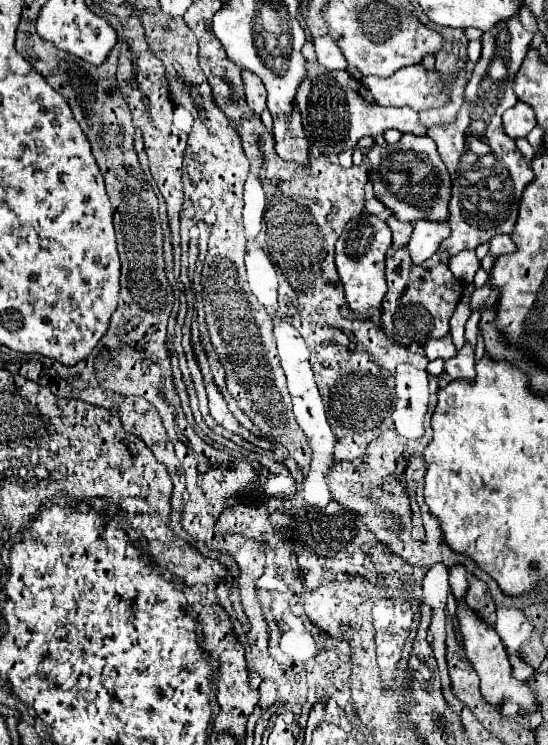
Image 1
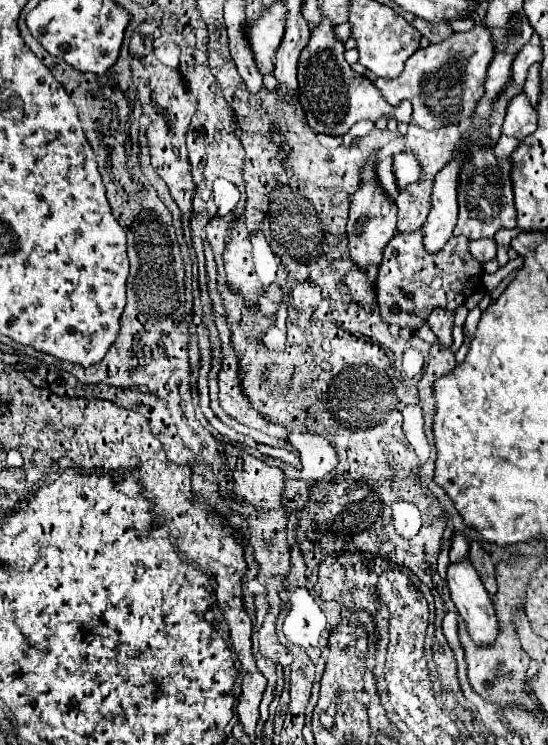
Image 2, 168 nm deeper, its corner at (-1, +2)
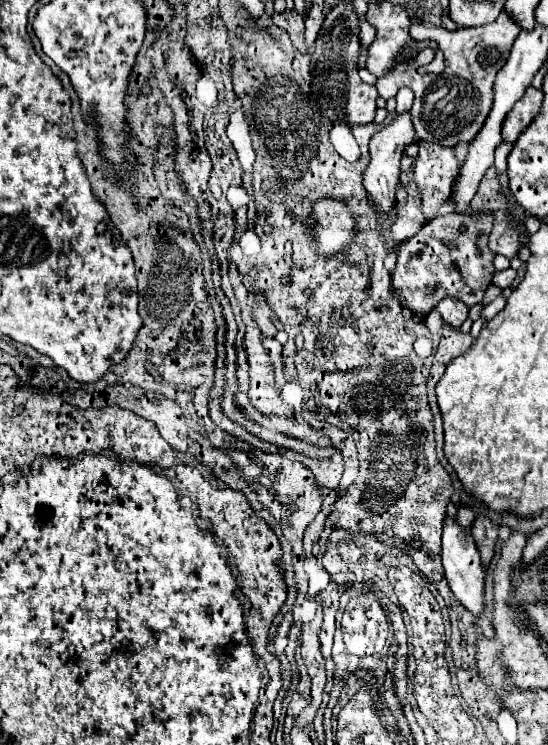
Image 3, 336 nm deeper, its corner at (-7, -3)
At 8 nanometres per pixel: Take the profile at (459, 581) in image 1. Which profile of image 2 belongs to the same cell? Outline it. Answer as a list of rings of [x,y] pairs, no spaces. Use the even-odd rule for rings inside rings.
[[[454,533],[452,537],[452,549],[450,549],[450,559],[456,563],[460,557],[468,555],[468,539],[462,533]]]

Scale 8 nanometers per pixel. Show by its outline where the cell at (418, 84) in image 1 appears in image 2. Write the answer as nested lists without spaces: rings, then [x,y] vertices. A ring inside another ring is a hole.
[[[476,23],[474,29],[464,31],[464,33],[452,33],[448,39],[428,45],[426,49],[418,49],[404,65],[404,71],[396,79],[376,79],[374,85],[380,89],[382,97],[390,105],[398,105],[402,99],[408,99],[414,107],[412,111],[412,123],[422,127],[422,129],[438,129],[444,125],[458,125],[464,117],[472,117],[476,103],[484,95],[484,81],[486,81],[486,71],[488,65],[494,57],[494,43],[492,43],[492,33],[484,23]]]

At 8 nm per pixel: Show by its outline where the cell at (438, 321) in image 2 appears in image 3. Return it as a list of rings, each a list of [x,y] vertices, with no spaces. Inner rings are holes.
[[[454,298],[442,300],[442,302],[436,306],[436,310],[442,314],[444,322],[446,322],[450,328],[454,328],[454,330],[458,330],[458,328],[462,326],[462,322],[468,318],[468,306],[462,304],[460,300],[454,300]]]

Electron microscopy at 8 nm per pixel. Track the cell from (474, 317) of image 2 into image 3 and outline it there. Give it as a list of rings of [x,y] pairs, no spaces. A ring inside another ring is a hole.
[[[498,296],[494,302],[490,302],[488,306],[484,306],[484,310],[482,310],[482,314],[480,314],[480,318],[484,318],[486,322],[488,320],[492,320],[502,308],[504,308],[504,304],[506,304],[506,298],[502,298],[502,296]]]

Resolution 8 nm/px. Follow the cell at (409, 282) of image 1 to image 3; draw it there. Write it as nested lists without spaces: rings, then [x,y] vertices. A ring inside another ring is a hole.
[[[446,214],[422,226],[418,234],[404,240],[398,250],[398,262],[392,272],[392,296],[402,308],[408,308],[414,316],[428,316],[434,306],[446,296],[456,296],[464,304],[478,304],[492,284],[494,266],[492,250],[488,248],[488,236],[494,218],[486,214],[482,220],[474,220],[466,214]]]

